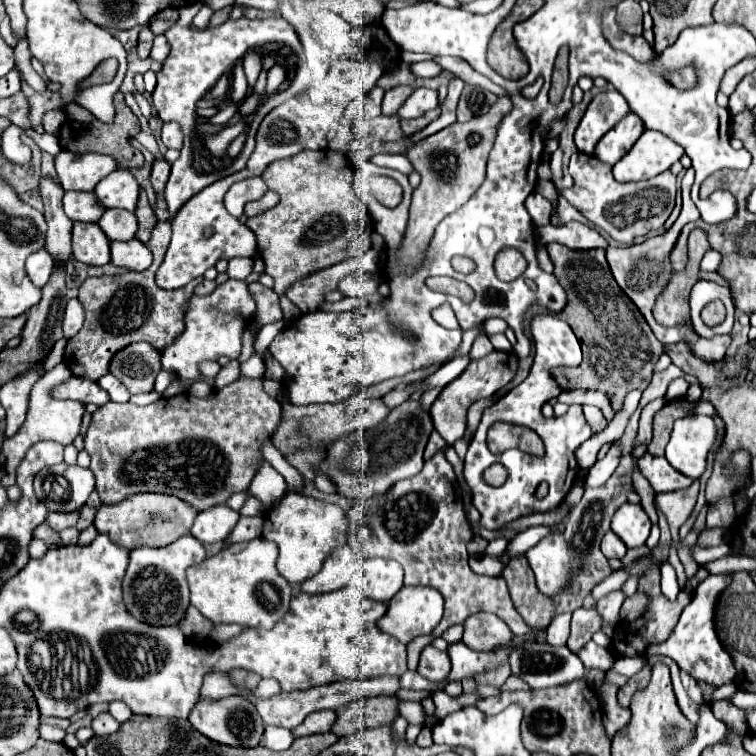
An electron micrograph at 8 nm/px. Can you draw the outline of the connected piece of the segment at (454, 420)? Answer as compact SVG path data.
M494 350L488 356L484 356L484 358L472 360L468 364L468 368L438 394L436 402L430 408L430 416L432 416L434 428L446 440L446 444L452 446L456 440L460 440L464 436L468 406L472 402L480 400L480 398L488 398L494 392L498 392L502 386L506 386L514 378L516 370L518 370L518 356L514 358L510 352L498 352L498 350Z

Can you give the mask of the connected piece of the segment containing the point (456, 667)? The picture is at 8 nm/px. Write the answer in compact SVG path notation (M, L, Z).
M464 642L450 646L450 660L452 660L452 672L450 680L462 680L466 676L478 676L502 662L508 660L510 650L498 650L498 652L474 652Z

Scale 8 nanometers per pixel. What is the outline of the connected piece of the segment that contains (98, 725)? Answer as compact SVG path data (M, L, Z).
M100 712L94 720L92 720L92 730L98 736L106 736L106 734L114 734L120 728L120 722L116 718L110 716L110 712Z

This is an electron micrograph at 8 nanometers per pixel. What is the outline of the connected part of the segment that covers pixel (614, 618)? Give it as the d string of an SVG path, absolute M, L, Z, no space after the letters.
M620 590L610 592L606 598L602 598L598 602L596 610L604 618L604 626L606 624L618 624L618 612L622 608L622 602L624 602L624 594Z

